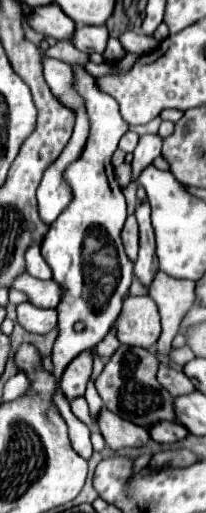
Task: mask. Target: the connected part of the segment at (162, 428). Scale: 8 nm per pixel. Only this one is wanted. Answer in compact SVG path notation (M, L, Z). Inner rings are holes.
M163 420L163 422L157 422L149 428L151 432L151 438L155 442L163 442L163 444L171 444L171 442L177 442L177 440L183 440L187 436L187 430L175 422L175 420Z

